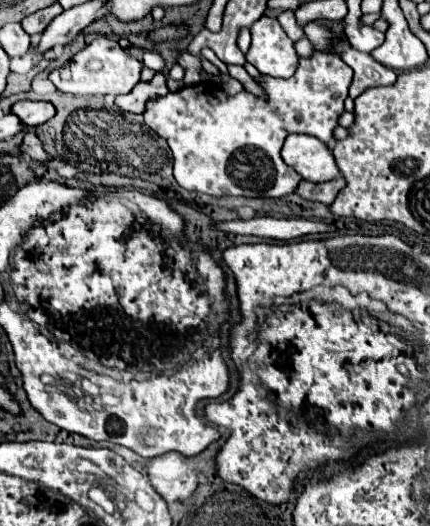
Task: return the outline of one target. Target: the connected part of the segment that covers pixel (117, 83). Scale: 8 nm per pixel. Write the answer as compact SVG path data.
M96 37L88 47L84 47L80 53L76 53L68 63L64 63L60 69L54 69L50 73L50 81L58 87L62 93L72 95L124 95L130 93L130 89L140 81L140 69L142 63L128 55L118 41L108 37Z

